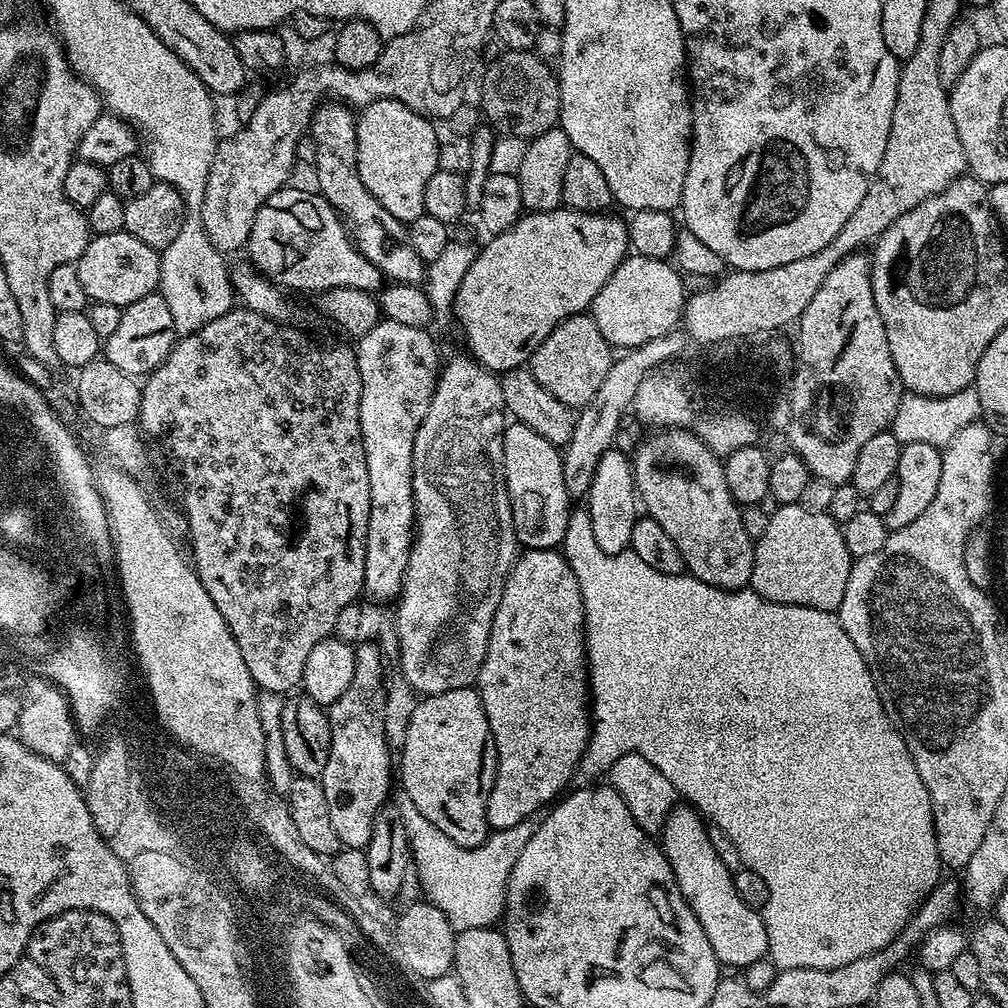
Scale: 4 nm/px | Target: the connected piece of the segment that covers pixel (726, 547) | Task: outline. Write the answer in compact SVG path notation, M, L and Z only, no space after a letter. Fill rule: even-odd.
M687 428L648 434L631 457L636 495L643 511L670 538L684 559L684 567L715 588L727 592L747 589L752 582L756 549L742 526L742 508L726 486L721 457L711 452Z

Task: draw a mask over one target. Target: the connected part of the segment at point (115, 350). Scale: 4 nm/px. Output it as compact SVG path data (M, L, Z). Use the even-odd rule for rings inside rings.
M155 291L146 294L146 298L138 298L138 302L123 305L118 327L108 340L103 341L102 356L118 366L122 374L146 378L170 354L177 339L174 318L170 318L170 306L166 306L166 298L162 298L159 291Z

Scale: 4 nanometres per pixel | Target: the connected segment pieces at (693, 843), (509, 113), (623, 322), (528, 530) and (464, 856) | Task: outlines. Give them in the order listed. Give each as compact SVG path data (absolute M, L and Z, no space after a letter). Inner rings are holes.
M677 806L672 809L664 823L662 847L682 894L698 922L702 922L702 930L706 930L706 938L710 938L710 946L721 965L748 968L765 959L768 956L768 939L764 917L738 898L738 890L734 890L732 881L734 873L725 866L722 858L716 859L714 874L714 864L710 862L714 856L714 842L710 842L708 824L695 807Z
M504 50L501 53L480 80L479 107L483 119L485 116L500 136L517 136L526 142L557 127L560 123L560 81L557 73L539 60L535 51Z
M629 254L614 274L598 290L590 315L602 330L602 338L616 350L627 350L658 338L681 323L686 291L684 277L668 260Z
M512 422L505 427L504 481L508 487L508 497L512 507L512 525L516 531L516 538L525 549L551 548L556 550L564 543L564 535L568 529L570 497L566 490L566 482L562 478L563 465L561 449L555 444L546 442L542 434L534 434L530 426Z
M401 795L397 816L407 832L409 855L421 893L444 914L456 932L493 927L502 917L510 871L523 847L540 825L536 816L523 819L517 826L491 831L478 847L462 848L424 818L410 797Z

